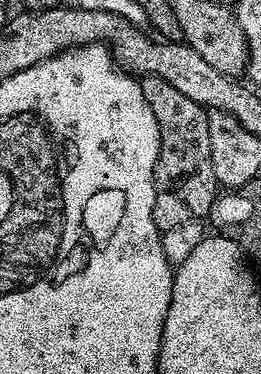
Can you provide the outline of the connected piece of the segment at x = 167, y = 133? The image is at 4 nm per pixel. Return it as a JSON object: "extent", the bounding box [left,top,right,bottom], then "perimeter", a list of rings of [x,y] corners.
{"extent":[141,76,216,233],"perimeter":[[[159,76],[141,77],[144,102],[152,106],[156,114],[156,126],[160,130],[160,150],[154,167],[154,221],[159,233],[172,230],[172,226],[181,226],[189,220],[202,220],[209,217],[210,208],[216,199],[216,181],[212,170],[212,146],[208,142],[208,112],[203,105],[192,102],[185,94],[180,94],[172,82],[164,82]]]}

